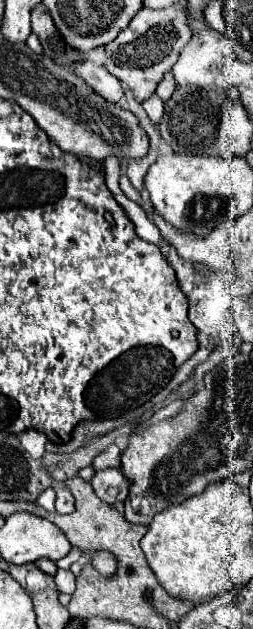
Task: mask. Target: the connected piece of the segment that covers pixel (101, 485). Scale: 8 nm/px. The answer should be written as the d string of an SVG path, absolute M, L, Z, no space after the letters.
M109 468L103 472L97 472L91 478L91 486L95 490L95 494L107 502L107 504L115 504L115 502L123 502L129 494L129 482L127 478L121 474L119 468Z

